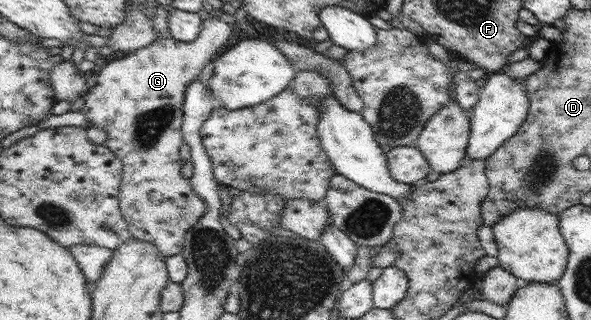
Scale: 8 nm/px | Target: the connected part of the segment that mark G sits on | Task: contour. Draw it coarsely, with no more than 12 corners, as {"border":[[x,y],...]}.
{"border":[[232,27],[95,71],[81,110],[123,164],[119,208],[165,260],[207,208],[181,173],[185,91]]}

